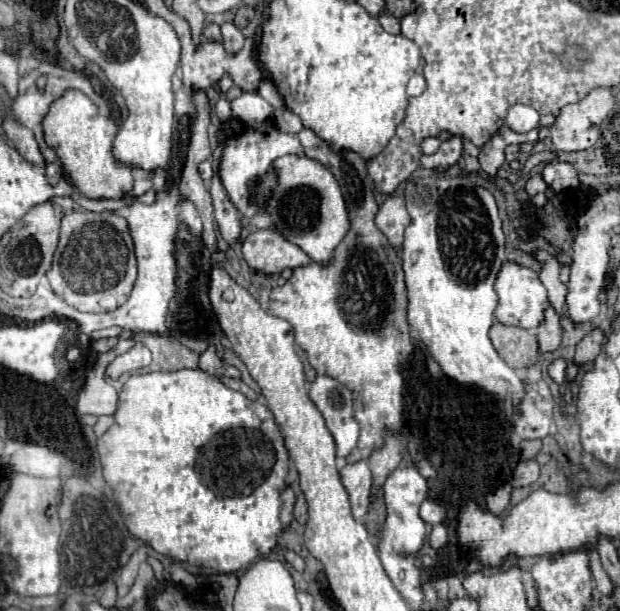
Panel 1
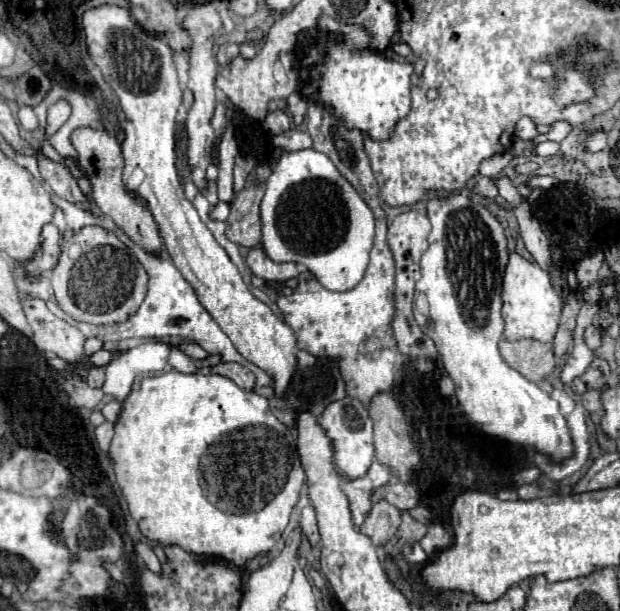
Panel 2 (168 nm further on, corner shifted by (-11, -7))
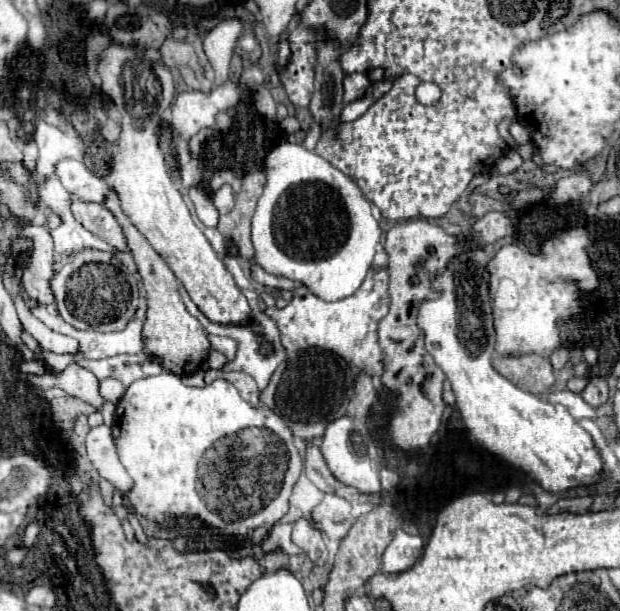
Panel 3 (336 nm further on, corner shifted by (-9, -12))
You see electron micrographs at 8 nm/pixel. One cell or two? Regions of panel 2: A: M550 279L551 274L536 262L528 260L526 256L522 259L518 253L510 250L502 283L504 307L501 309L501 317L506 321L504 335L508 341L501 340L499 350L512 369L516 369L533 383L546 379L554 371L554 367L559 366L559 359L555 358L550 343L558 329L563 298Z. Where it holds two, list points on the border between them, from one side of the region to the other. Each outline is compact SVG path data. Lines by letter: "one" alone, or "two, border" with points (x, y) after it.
A: two, border (508, 341), (519, 338), (536, 338), (541, 342), (549, 343)

